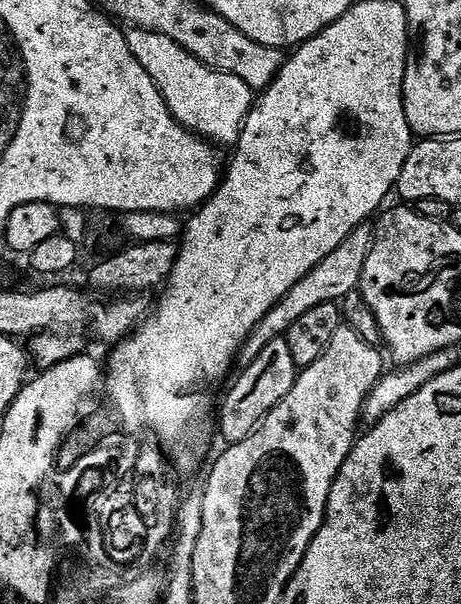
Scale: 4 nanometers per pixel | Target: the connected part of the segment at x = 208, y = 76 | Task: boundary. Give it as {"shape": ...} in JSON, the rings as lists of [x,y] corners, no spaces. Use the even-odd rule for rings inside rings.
{"shape":[[[132,26],[127,29],[126,35],[130,54],[134,54],[134,58],[142,62],[146,74],[150,74],[172,117],[183,128],[189,128],[213,145],[235,145],[254,103],[253,88],[246,86],[242,78],[234,78],[229,72],[206,67],[198,62],[198,58],[182,50],[178,42],[166,38],[166,34]]]}

